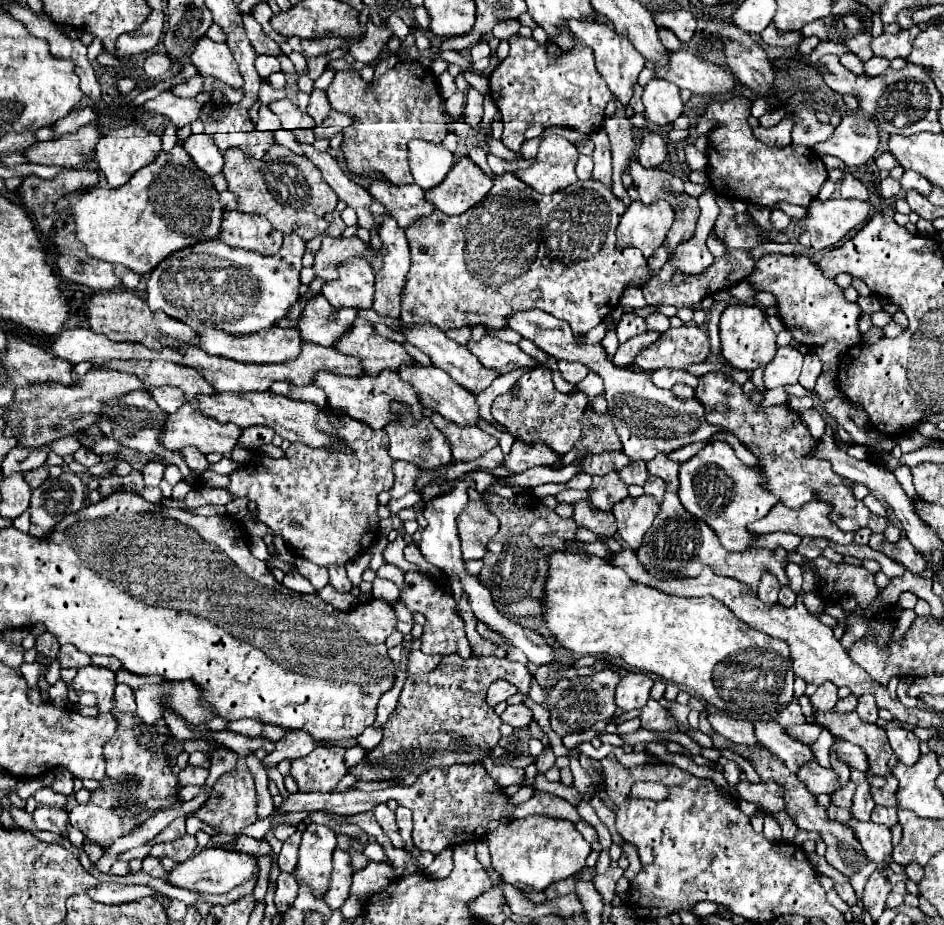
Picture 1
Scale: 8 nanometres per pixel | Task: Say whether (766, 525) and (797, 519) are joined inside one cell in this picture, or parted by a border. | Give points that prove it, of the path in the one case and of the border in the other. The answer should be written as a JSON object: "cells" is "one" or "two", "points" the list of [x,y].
{"cells":"one","points":[[781,519]]}

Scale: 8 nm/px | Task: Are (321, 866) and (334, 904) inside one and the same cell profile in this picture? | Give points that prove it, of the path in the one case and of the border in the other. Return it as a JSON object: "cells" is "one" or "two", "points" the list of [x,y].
{"cells":"two","points":[[324,899],[325,894],[328,892],[329,889],[330,877],[332,874],[332,855],[335,851],[335,848],[338,846]]}

